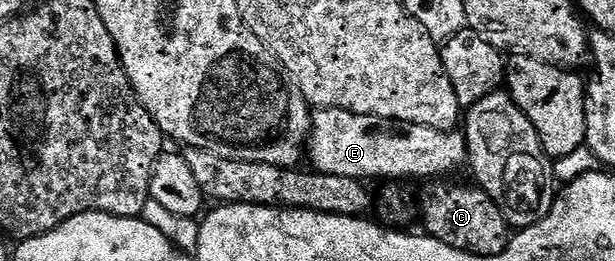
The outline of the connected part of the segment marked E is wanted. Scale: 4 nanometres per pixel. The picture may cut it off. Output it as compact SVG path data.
M325 106L317 109L312 115L312 132L308 136L308 145L306 147L306 158L315 169L322 174L333 174L334 176L350 176L351 178L359 178L361 180L369 180L368 178L432 178L428 180L440 180L443 174L451 172L455 166L464 166L468 156L468 145L464 139L463 133L459 129L455 130L439 130L438 128L430 128L422 124L407 124L403 129L393 127L387 121L381 120L371 114L355 114L353 110L343 110L337 106Z

